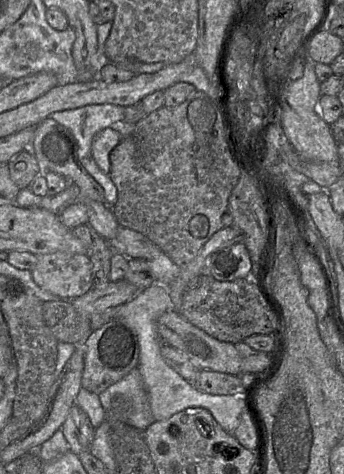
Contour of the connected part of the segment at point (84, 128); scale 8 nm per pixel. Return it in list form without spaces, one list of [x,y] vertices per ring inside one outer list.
[[[104,103],[104,104],[90,104],[82,107],[67,109],[62,111],[54,112],[50,115],[50,118],[67,128],[78,144],[78,159],[85,171],[99,184],[104,190],[105,203],[111,209],[118,196],[118,191],[110,178],[110,174],[104,173],[96,164],[92,152],[91,146],[94,136],[108,127],[116,127],[119,123],[124,121],[124,116],[126,112],[125,106]]]

